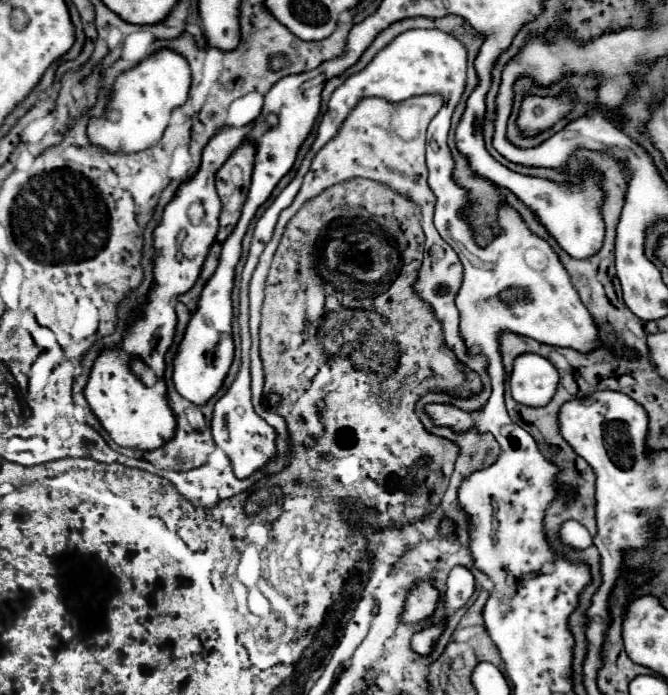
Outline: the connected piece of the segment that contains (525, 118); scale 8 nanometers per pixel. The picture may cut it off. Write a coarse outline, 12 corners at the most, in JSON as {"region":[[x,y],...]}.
{"region":[[567,94],[525,96],[517,126],[527,136],[571,112]]}

